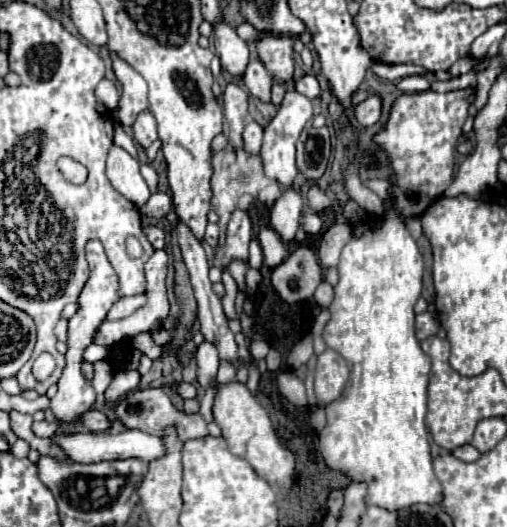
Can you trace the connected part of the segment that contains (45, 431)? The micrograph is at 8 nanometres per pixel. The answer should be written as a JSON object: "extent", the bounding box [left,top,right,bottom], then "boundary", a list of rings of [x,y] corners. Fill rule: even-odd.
{"extent":[33,421,67,437],"boundary":[[[41,421],[41,423],[33,423],[33,431],[35,431],[35,435],[37,437],[51,437],[59,427],[65,427],[67,423],[61,423],[61,421],[51,421],[51,423],[47,423],[47,421]]]}

